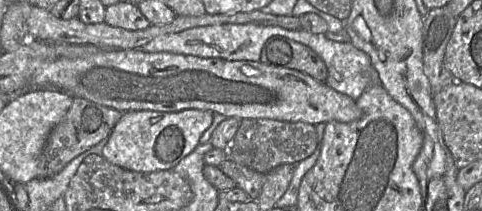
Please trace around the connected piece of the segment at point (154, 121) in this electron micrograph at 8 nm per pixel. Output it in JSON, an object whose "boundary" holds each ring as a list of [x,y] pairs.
{"boundary":[[[195,109],[180,112],[124,112],[108,137],[101,156],[111,164],[137,172],[173,169],[200,144],[202,134],[212,122],[212,111]]]}

